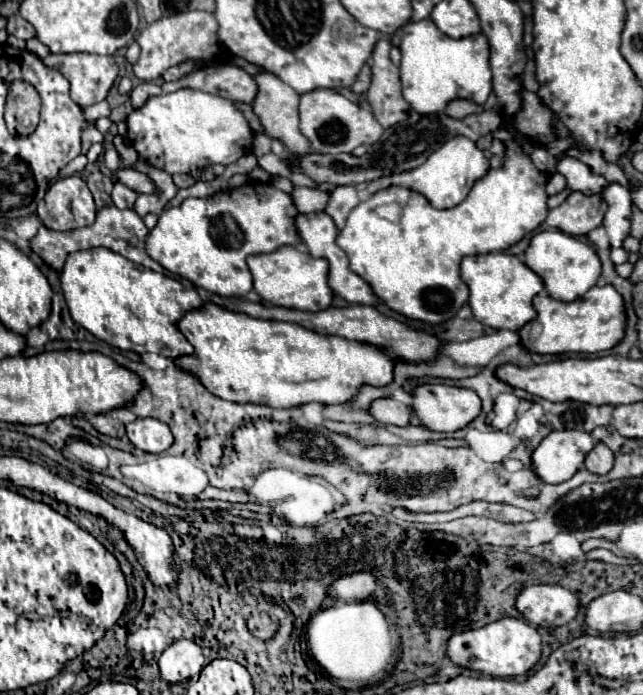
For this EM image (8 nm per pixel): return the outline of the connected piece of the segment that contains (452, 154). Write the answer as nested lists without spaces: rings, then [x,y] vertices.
[[[455,136],[453,140],[447,140],[437,152],[433,152],[429,160],[425,160],[425,164],[421,164],[419,168],[393,174],[393,176],[383,176],[381,180],[373,180],[367,184],[367,192],[375,194],[377,190],[383,190],[389,186],[403,186],[403,188],[421,192],[429,200],[429,204],[433,204],[435,208],[453,208],[465,200],[471,186],[487,172],[489,172],[489,160],[475,146],[475,142],[465,136]]]

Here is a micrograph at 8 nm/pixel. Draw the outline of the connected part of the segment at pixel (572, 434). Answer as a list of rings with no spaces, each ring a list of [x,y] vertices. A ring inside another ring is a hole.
[[[561,430],[547,434],[531,454],[535,476],[545,484],[569,480],[595,446],[591,434],[583,430]]]

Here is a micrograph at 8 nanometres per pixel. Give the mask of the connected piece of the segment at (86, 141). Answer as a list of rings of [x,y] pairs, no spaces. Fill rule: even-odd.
[[[87,126],[83,128],[83,134],[81,134],[81,146],[83,146],[83,154],[87,154],[89,146],[93,142],[103,142],[103,134],[99,134],[93,126]]]

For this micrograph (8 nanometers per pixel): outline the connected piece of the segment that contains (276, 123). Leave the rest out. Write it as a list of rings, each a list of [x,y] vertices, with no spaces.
[[[265,72],[265,74],[259,74],[257,76],[257,82],[259,82],[259,92],[257,92],[257,98],[253,102],[253,112],[257,114],[257,118],[261,120],[261,126],[263,126],[263,132],[269,136],[269,138],[277,138],[281,140],[287,150],[291,154],[307,154],[307,152],[313,152],[311,146],[309,146],[309,140],[305,140],[305,136],[301,134],[299,130],[299,112],[297,112],[297,106],[299,106],[299,94],[289,88],[289,84],[285,84],[283,80],[279,80],[277,76]]]

